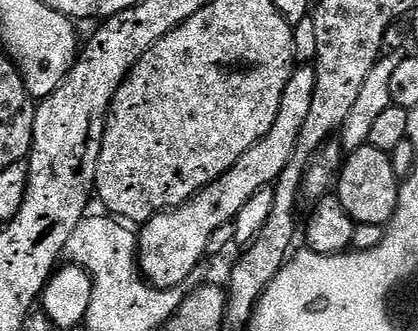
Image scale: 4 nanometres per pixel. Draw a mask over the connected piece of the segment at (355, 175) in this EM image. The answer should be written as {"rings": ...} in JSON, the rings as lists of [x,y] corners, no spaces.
{"rings":[[[364,144],[358,150],[347,153],[342,167],[338,173],[338,179],[334,185],[335,195],[339,196],[342,206],[346,206],[346,214],[355,220],[357,224],[383,224],[387,225],[391,220],[400,201],[401,177],[396,177],[396,168],[392,165],[393,157],[382,150],[374,150],[374,146]]]}

